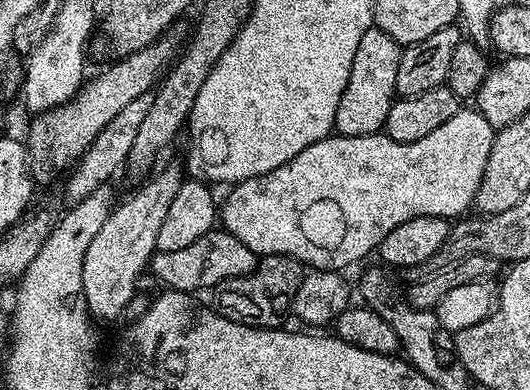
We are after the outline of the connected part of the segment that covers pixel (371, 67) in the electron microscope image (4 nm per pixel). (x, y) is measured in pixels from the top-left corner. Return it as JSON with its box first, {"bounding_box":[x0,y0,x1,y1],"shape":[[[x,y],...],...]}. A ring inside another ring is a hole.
{"bounding_box":[334,28,403,136],"shape":[[[372,28],[364,32],[360,48],[356,48],[356,60],[352,60],[352,72],[348,76],[348,88],[340,96],[340,108],[336,108],[334,130],[344,136],[368,136],[379,133],[386,125],[388,108],[394,102],[396,68],[400,64],[403,47],[383,30]]]}

